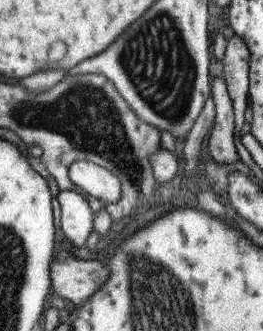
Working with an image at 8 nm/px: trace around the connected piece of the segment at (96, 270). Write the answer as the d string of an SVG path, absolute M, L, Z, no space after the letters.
M55 251L49 263L49 283L53 295L73 303L74 307L83 305L88 297L109 277L107 264L101 261L78 261L67 251Z

